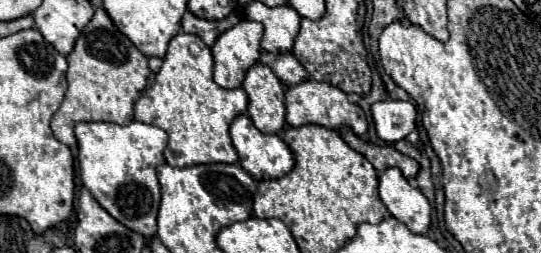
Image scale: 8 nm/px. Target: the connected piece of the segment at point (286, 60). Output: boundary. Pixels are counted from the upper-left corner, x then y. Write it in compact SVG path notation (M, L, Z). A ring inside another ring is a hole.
M263 52L261 62L267 64L285 86L295 86L295 84L307 80L307 70L291 52L285 52L285 54Z

